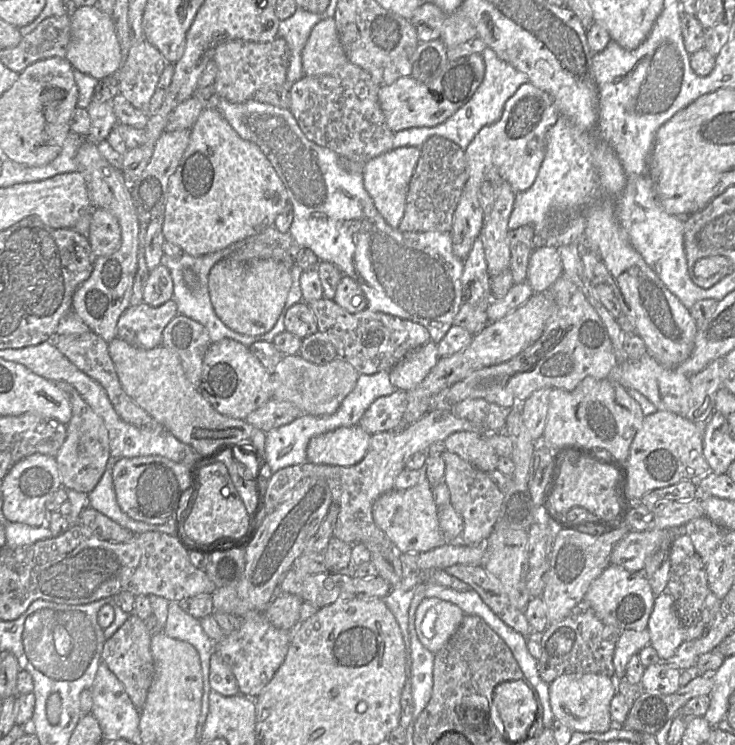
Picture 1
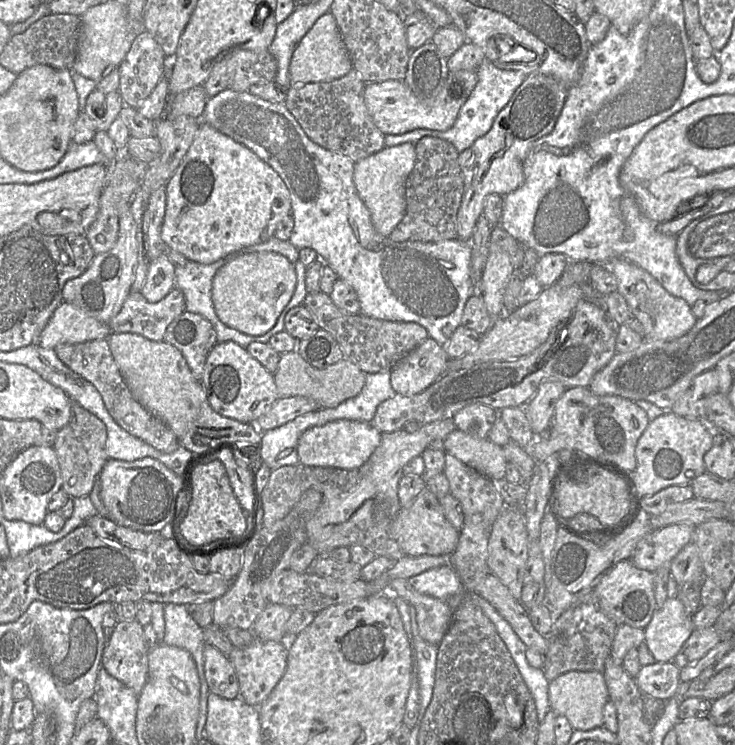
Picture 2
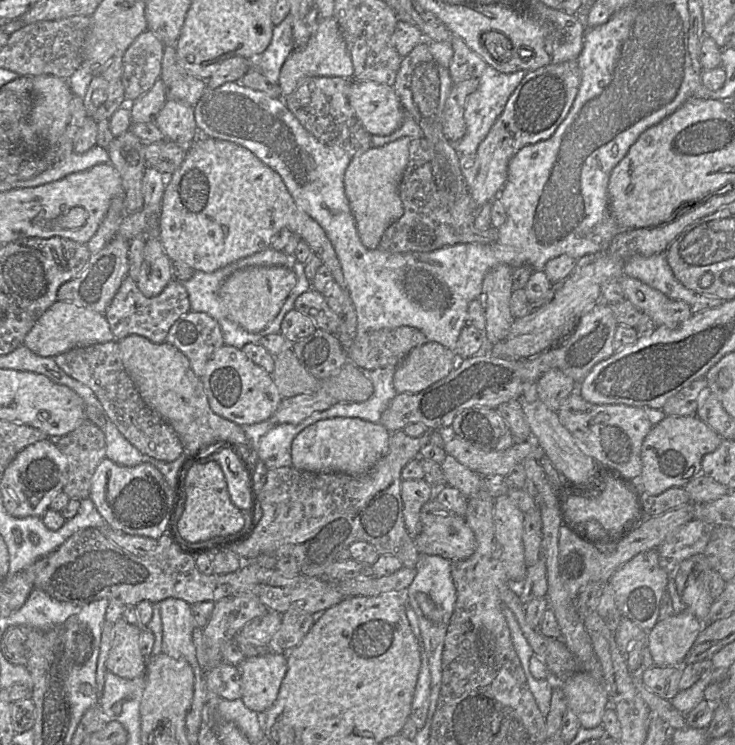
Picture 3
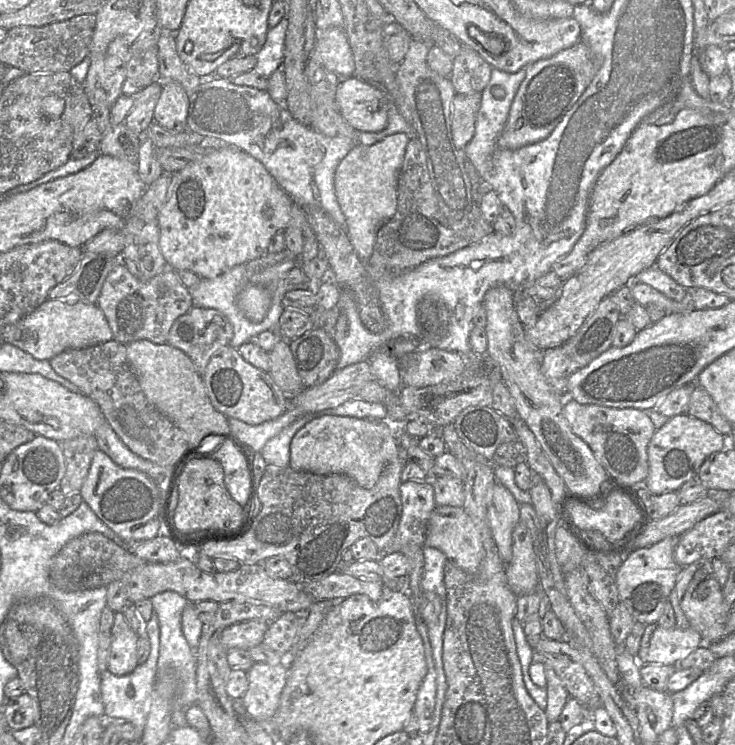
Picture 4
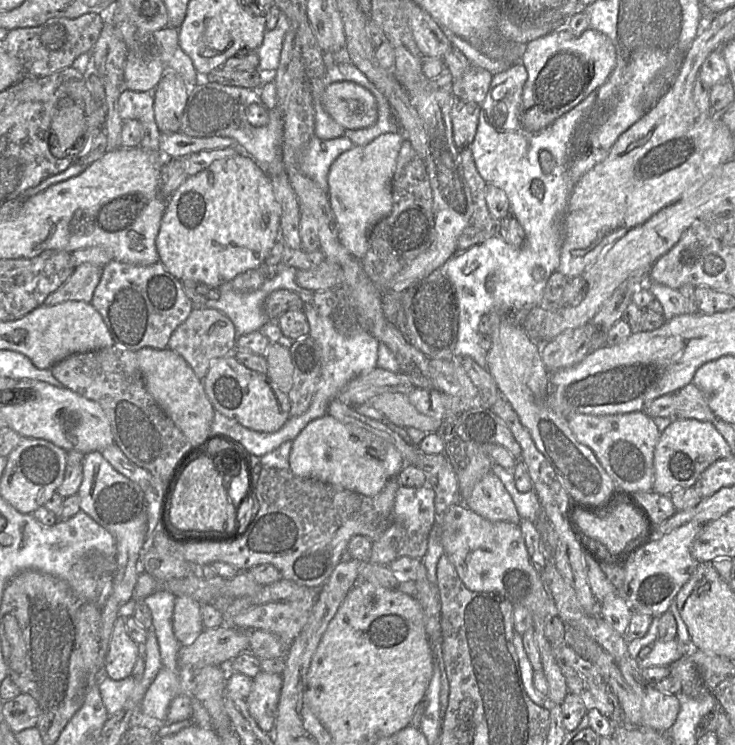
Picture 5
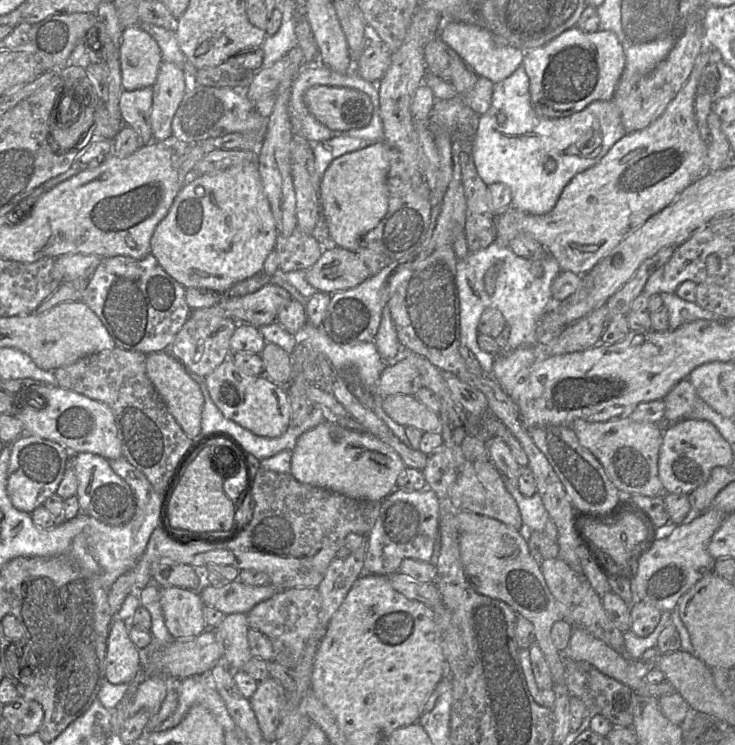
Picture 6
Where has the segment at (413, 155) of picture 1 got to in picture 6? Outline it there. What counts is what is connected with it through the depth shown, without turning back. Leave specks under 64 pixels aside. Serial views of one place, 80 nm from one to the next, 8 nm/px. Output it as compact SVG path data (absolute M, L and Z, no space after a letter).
M385 140L377 141L363 149L356 150L335 159L320 183L321 213L329 229L330 238L336 246L357 252L362 238L373 230L388 211L389 192L387 176L390 169L390 146Z

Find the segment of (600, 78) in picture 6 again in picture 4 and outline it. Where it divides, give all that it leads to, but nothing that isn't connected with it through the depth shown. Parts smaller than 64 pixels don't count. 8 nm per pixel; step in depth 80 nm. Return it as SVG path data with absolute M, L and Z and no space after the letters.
M582 41L560 51L554 56L538 60L526 68L526 77L520 84L511 104L508 119L498 139L502 149L515 150L546 139L568 110L578 101L580 96L591 83L598 70L598 63L589 48Z

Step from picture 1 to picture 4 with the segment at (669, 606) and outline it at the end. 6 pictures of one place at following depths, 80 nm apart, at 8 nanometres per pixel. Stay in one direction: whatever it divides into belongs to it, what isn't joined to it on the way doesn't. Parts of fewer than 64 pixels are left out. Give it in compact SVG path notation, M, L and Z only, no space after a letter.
M657 626L649 641L646 663L634 655L635 664L638 667L645 664L661 664L678 668L679 663L702 643L701 635L691 627L665 629Z

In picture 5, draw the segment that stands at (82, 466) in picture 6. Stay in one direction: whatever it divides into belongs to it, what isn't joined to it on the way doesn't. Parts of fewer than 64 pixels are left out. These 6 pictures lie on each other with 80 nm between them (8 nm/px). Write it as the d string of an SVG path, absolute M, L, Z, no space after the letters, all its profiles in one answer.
M99 451L85 454L83 480L77 495L80 510L87 513L97 523L107 529L116 539L117 569L113 576L112 595L120 604L134 596L134 588L141 571L140 561L146 549L147 510L141 488L118 471Z

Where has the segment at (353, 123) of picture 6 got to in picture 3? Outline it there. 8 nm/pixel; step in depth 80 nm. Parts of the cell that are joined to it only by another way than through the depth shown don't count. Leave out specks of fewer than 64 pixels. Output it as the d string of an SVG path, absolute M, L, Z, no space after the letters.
M352 80L348 101L363 127L372 136L392 134L408 117L393 86Z

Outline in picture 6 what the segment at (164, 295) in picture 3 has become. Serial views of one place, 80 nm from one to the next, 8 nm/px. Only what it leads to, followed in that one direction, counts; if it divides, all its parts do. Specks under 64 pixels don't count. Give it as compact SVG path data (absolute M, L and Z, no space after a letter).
M151 253L143 259L114 256L102 258L89 279L81 301L85 302L99 317L116 347L148 355L159 351L170 352L176 334L188 320L192 310L186 302L185 289L163 269Z

